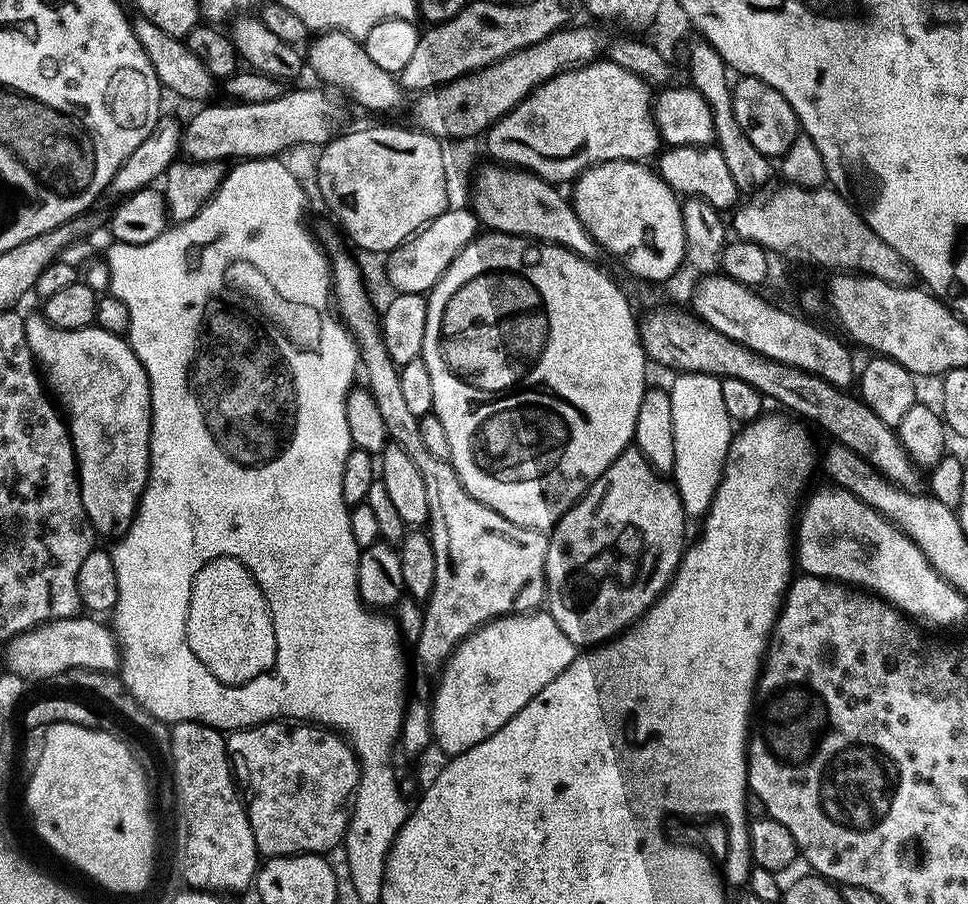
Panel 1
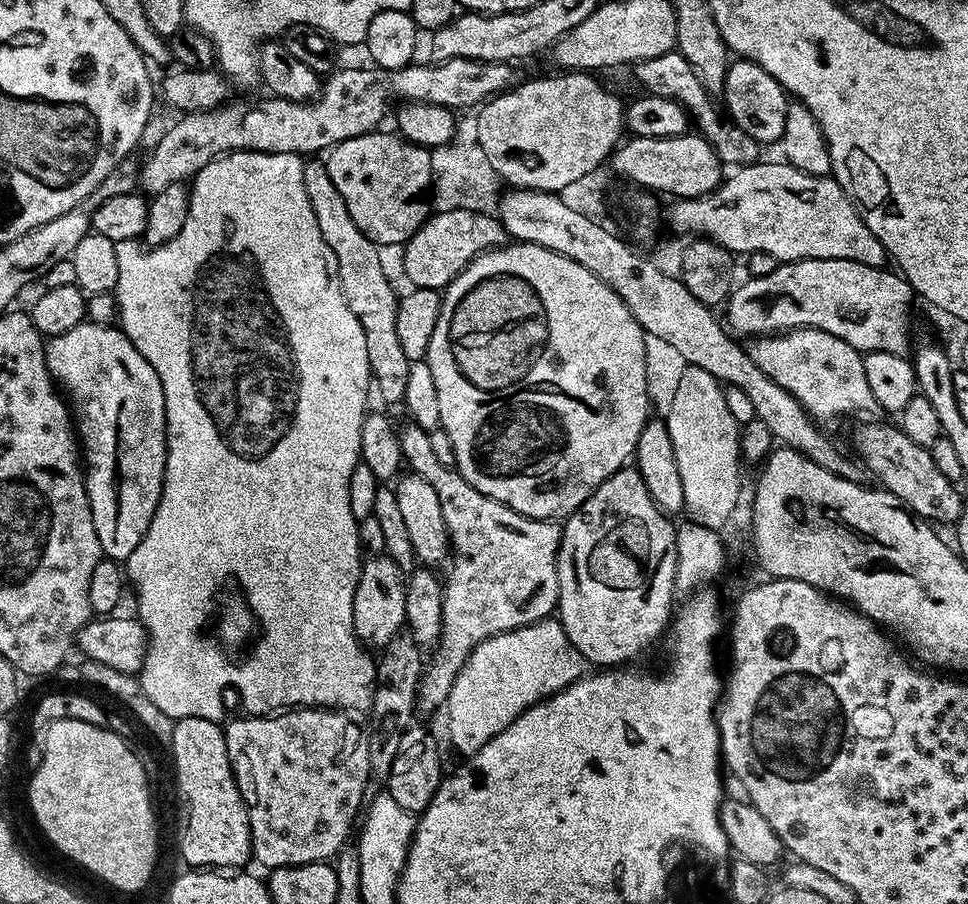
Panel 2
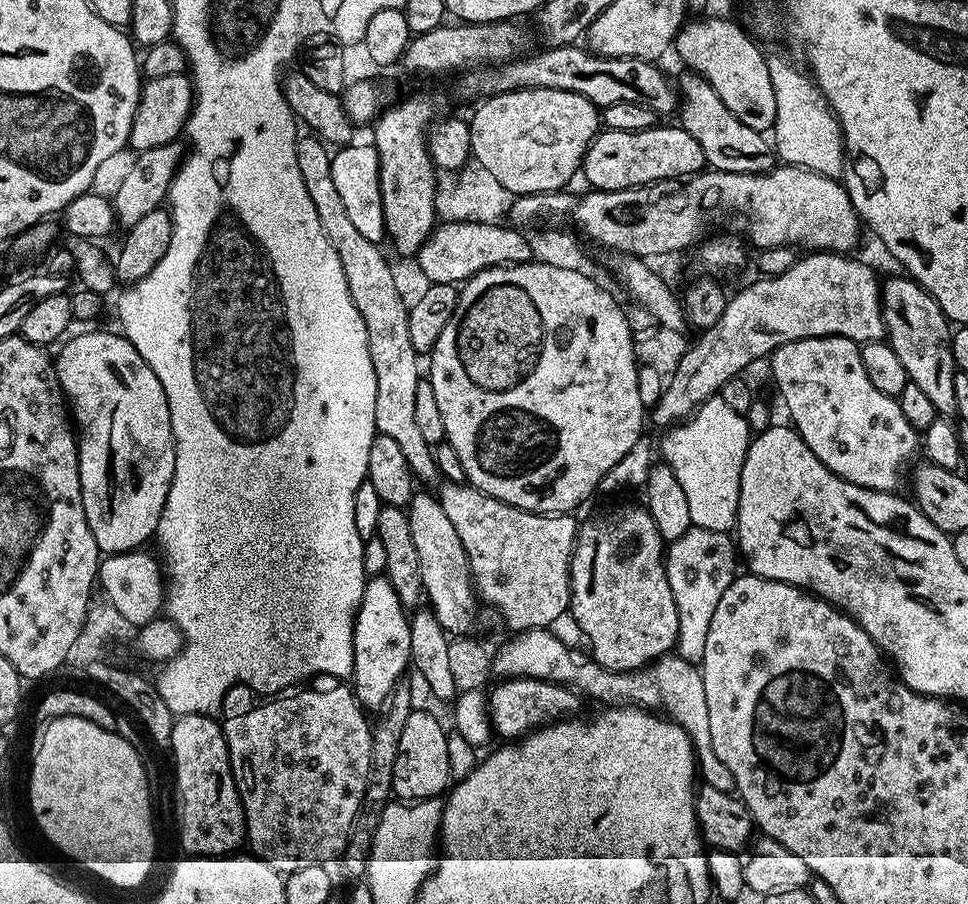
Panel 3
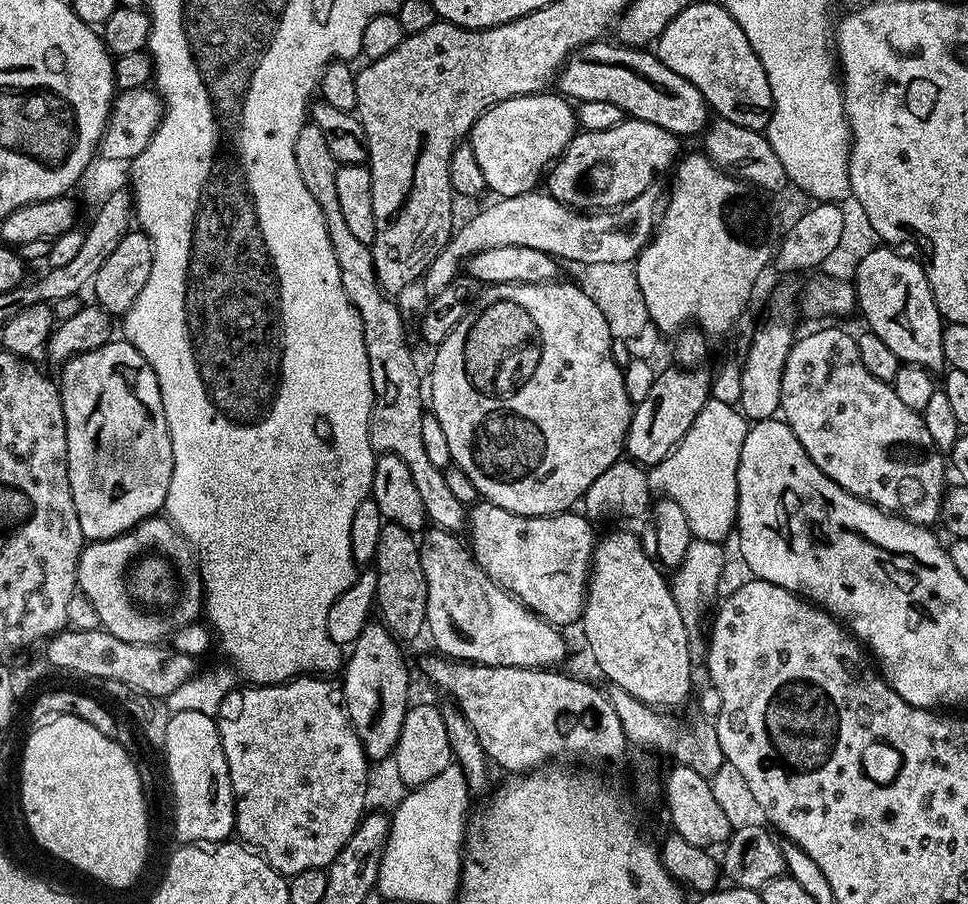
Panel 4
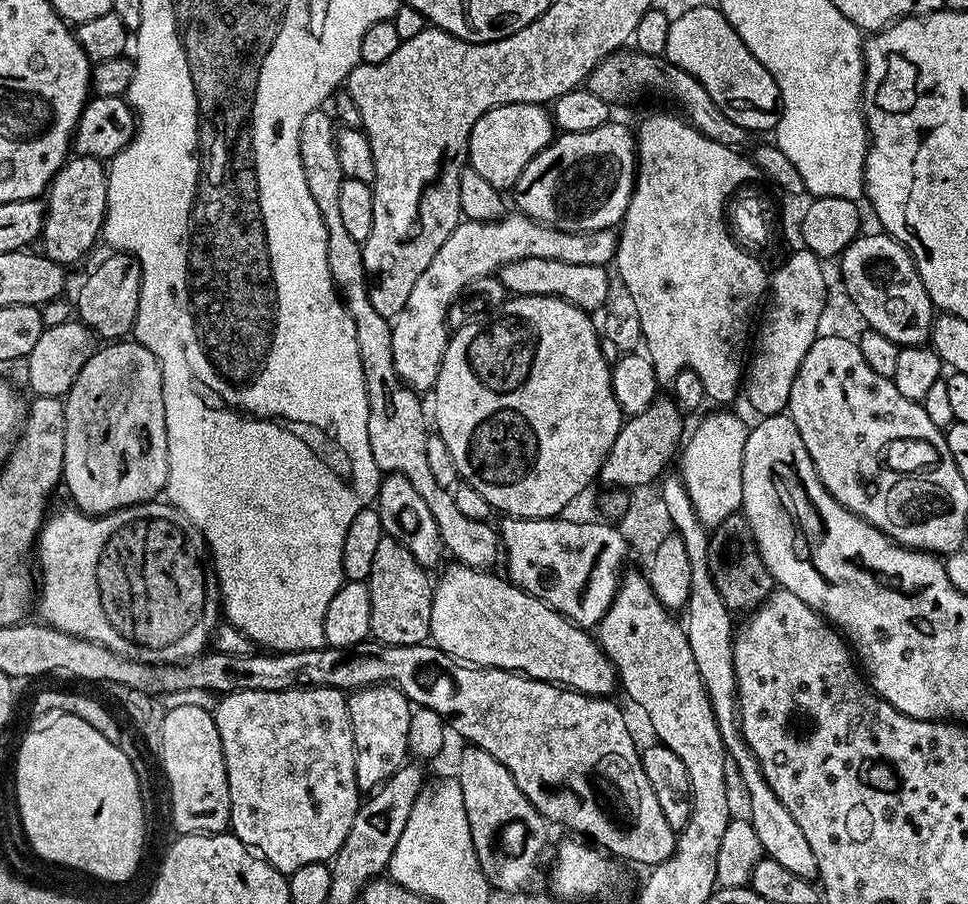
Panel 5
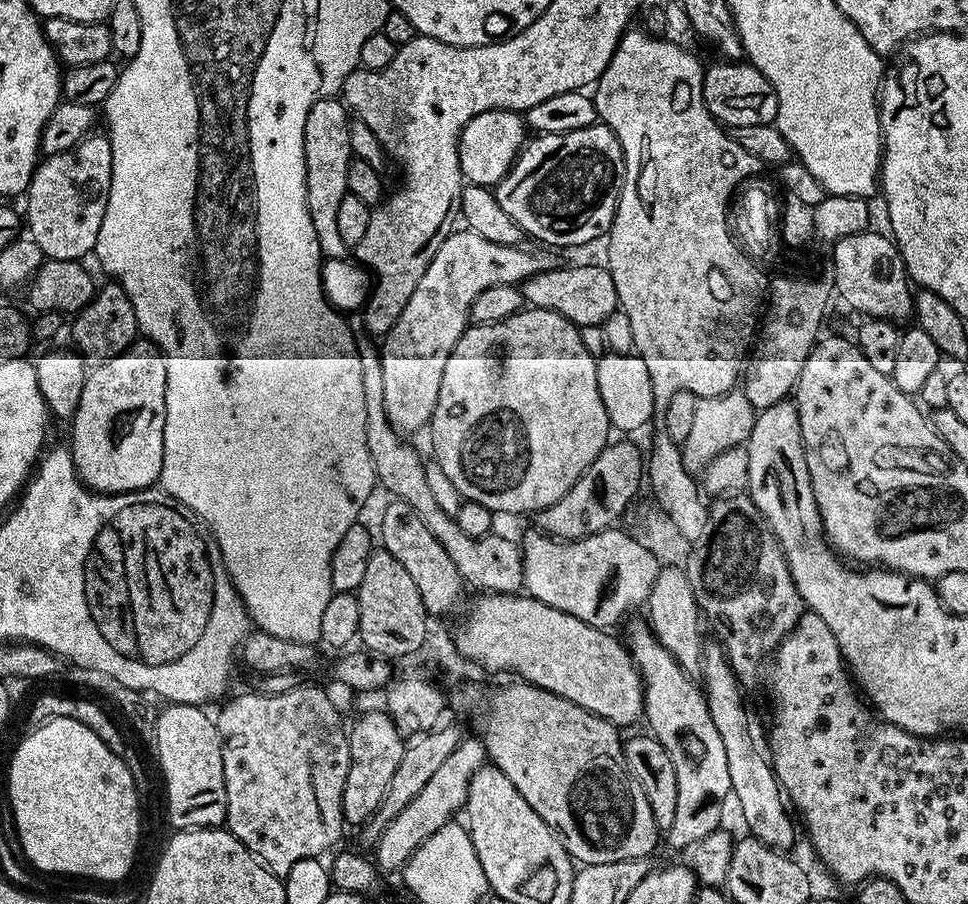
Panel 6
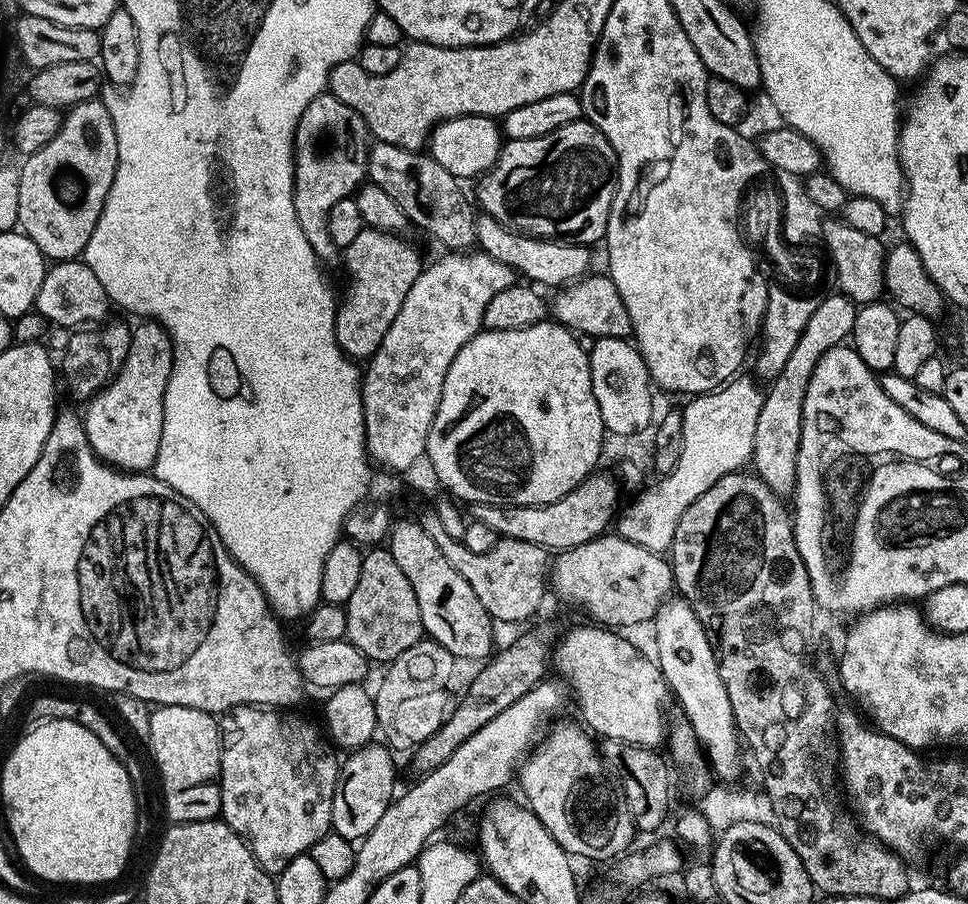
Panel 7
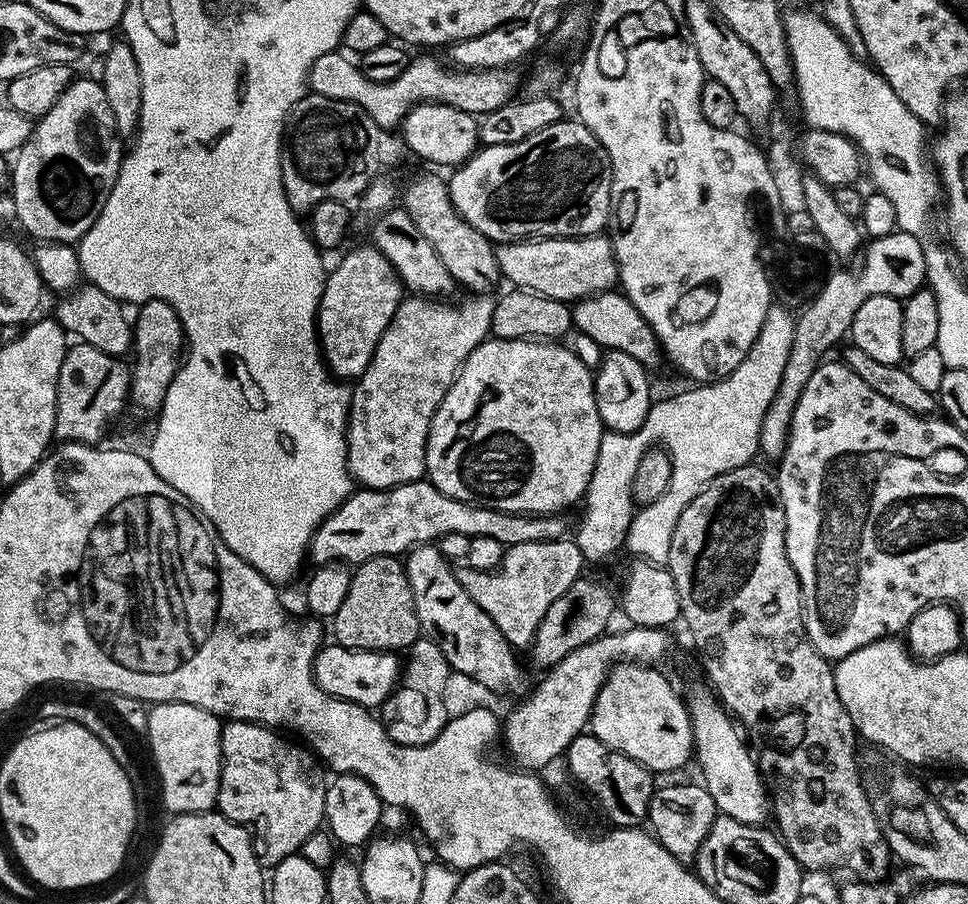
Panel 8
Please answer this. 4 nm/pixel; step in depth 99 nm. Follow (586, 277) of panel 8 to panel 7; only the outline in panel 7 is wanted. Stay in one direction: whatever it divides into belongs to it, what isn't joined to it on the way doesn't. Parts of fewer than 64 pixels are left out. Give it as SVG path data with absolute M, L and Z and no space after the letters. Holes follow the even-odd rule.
M480 214L476 218L476 244L479 251L490 254L490 258L498 258L498 262L506 262L512 271L533 285L545 284L551 290L571 284L582 276L589 275L592 256L583 244L569 244L562 240L542 240L539 236L525 236L522 232L514 232L502 222Z

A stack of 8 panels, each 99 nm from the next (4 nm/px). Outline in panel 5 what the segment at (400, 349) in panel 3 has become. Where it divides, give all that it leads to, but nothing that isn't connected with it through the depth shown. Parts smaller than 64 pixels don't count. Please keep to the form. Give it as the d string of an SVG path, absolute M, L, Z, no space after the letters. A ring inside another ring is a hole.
M324 110L306 114L302 130L298 130L298 150L302 158L302 170L306 174L306 186L310 186L310 195L314 197L318 214L322 214L322 222L326 226L326 254L332 282L352 316L354 334L358 334L358 358L362 358L362 374L368 395L370 454L374 454L374 462L381 473L402 474L410 480L414 490L422 494L430 514L434 514L434 522L438 522L438 534L444 544L444 551L449 557L452 555L451 559L455 563L471 568L491 569L492 563L499 561L502 556L499 531L493 525L491 528L488 520L475 520L461 514L451 491L438 486L438 481L430 470L430 462L426 459L426 438L430 434L430 428L429 425L428 428L424 425L421 397L415 388L409 388L400 379L398 370L394 370L391 323L382 318L382 314L378 314L378 310L374 310L370 302L368 275L364 273L364 249L361 241L350 238L350 233L342 223L338 186L342 186L345 179L342 165L338 163L337 125L329 113L328 116Z

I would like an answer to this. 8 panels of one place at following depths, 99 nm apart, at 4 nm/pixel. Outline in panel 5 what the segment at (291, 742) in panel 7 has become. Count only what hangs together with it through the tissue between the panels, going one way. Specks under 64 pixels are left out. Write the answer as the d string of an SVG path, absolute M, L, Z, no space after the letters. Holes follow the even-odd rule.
M291 688L290 690L242 690L229 692L219 697L214 709L218 734L222 742L222 754L226 762L226 778L230 790L231 835L238 837L255 855L267 860L271 868L290 874L302 866L323 864L331 861L338 854L342 842L346 842L346 834L350 834L350 825L354 823L354 814L362 803L360 787L356 785L354 774L354 734L350 726L348 713L348 696L339 688Z

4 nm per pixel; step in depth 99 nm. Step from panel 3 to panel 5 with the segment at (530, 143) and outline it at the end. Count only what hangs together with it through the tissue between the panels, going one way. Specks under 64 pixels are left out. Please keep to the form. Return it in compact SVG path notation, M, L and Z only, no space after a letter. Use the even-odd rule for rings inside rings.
M498 104L489 108L474 130L470 130L466 149L467 163L490 186L508 190L515 185L517 178L526 170L526 166L554 138L553 116L543 104Z

